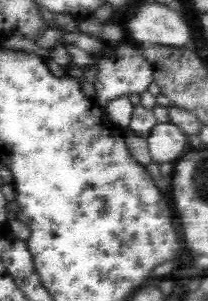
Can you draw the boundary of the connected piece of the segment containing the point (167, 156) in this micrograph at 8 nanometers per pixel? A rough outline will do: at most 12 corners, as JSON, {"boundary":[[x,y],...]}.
{"boundary":[[156,123],[146,137],[155,163],[178,160],[189,149],[174,123]]}

